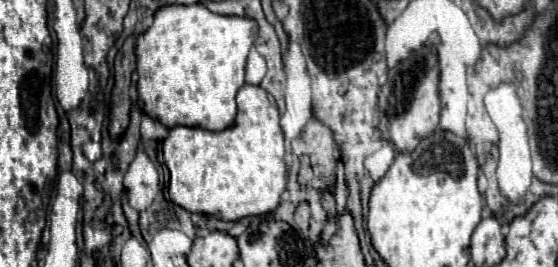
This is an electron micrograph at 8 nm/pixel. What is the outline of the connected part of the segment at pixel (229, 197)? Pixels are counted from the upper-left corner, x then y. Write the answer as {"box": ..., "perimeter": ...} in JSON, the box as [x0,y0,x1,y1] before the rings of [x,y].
{"box":[163,84,285,222],"perimeter":[[[245,84],[237,92],[237,120],[221,132],[177,126],[163,142],[163,158],[171,172],[169,198],[191,212],[211,214],[227,222],[273,212],[285,190],[285,142],[277,106],[259,86]]]}

